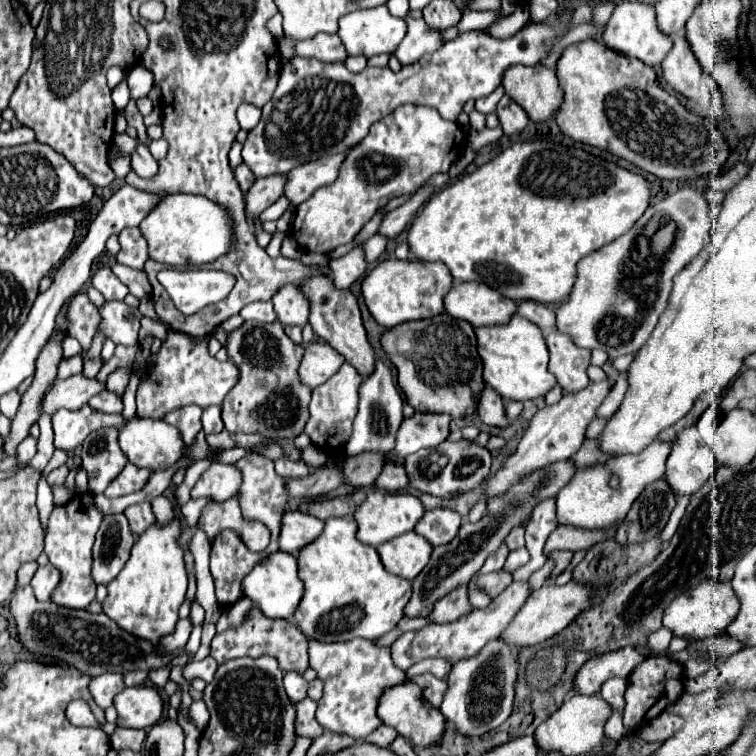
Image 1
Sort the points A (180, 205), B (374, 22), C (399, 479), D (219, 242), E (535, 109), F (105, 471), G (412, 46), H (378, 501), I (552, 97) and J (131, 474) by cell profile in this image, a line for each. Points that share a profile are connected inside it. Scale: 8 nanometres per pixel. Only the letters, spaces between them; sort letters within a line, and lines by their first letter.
A D
B
C
E I
F
G
H
J

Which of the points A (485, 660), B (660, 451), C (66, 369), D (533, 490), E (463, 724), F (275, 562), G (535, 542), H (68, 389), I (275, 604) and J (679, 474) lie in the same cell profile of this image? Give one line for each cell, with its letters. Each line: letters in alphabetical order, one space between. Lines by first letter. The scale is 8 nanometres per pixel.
A E
B
C
D
F I
G
H
J

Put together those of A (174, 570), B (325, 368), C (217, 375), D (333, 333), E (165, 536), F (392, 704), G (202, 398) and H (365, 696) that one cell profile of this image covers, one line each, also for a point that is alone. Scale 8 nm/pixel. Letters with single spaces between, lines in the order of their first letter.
A E
B
C G
D
F
H

